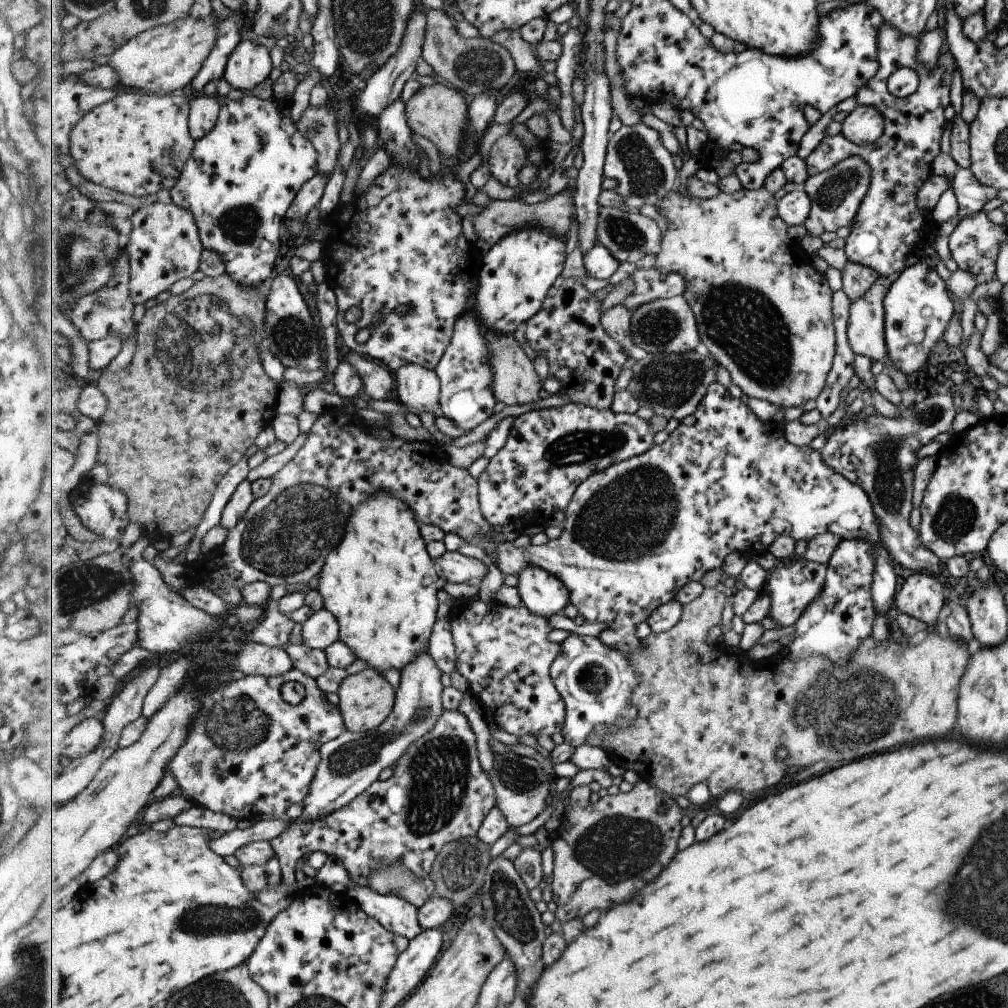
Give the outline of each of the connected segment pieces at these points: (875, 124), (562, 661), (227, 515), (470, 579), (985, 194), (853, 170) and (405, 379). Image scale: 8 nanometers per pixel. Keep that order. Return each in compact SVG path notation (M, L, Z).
M857 105L841 122L840 135L856 145L871 144L883 132L883 116L870 106Z
M571 633L561 643L561 654L552 666L552 677L566 704L566 723L561 734L564 742L573 748L587 745L592 733L601 724L607 726L609 732L617 732L636 723L638 708L632 703L632 698L633 692L641 682L641 677L633 670L633 665L629 664L624 652L609 648L598 636Z
M249 480L242 481L222 511L220 526L225 528L228 533L235 530L235 527L241 522L243 516L247 514L255 499L255 496L253 496L253 484Z
M447 551L441 558L441 576L448 582L474 583L485 580L489 568L478 558L463 556L458 551Z
M968 168L957 169L950 188L958 204L957 218L985 210L997 203L997 192L999 190L977 182Z
M847 156L835 166L809 176L803 184L811 201L809 218L805 222L810 236L819 236L822 232L835 232L841 226L850 226L853 222L861 199L867 192L871 168L859 156Z
M407 364L396 373L396 400L417 417L421 412L433 412L440 404L442 382L434 370L418 364Z

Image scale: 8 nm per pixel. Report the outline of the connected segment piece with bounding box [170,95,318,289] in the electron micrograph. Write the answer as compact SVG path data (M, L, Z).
M254 95L244 96L241 100L225 96L221 101L216 127L203 140L197 141L192 158L170 193L176 205L189 209L196 216L204 250L217 252L225 262L227 274L241 286L261 289L269 285L273 266L279 258L283 220L301 188L318 174L318 152L313 141L291 120L287 101L261 100Z

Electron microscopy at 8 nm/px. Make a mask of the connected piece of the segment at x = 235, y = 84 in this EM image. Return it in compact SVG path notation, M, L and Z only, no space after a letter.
M245 40L229 57L224 80L235 90L251 92L255 86L267 80L271 70L271 50L259 42Z

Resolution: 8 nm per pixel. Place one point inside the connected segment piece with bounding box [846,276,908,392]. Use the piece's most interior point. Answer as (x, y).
(865, 334)

